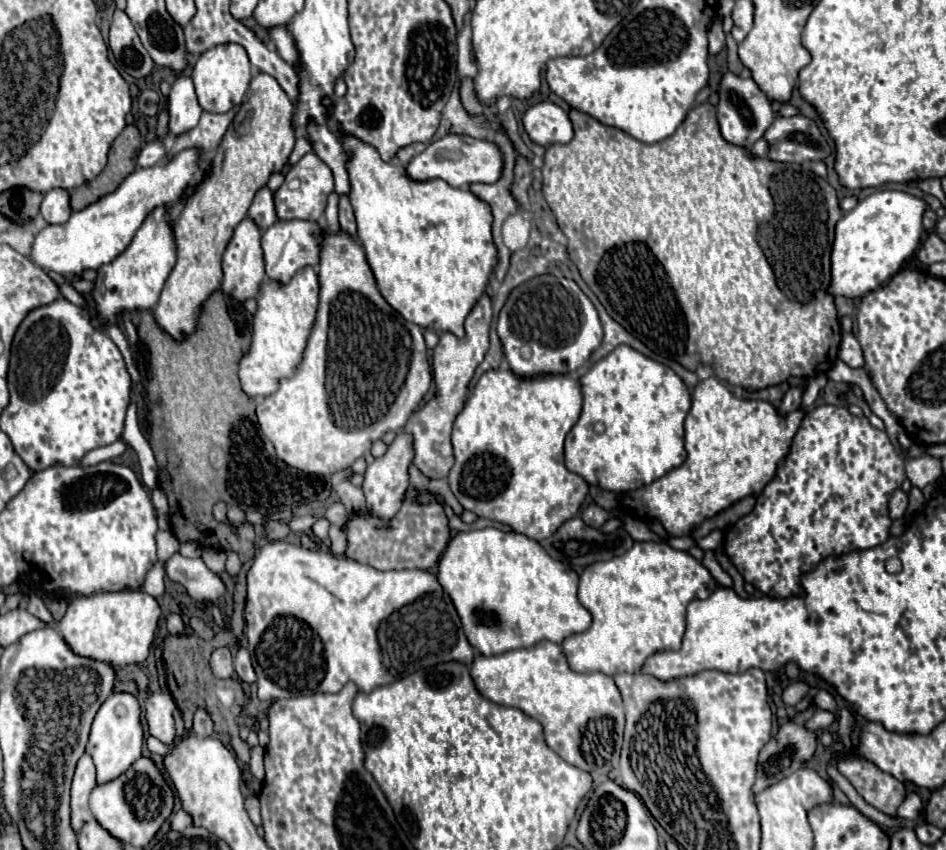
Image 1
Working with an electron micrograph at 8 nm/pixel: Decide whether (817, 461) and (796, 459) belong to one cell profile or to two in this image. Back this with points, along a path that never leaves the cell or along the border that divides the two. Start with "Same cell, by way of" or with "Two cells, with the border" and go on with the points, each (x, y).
Same cell, by way of (800, 455)

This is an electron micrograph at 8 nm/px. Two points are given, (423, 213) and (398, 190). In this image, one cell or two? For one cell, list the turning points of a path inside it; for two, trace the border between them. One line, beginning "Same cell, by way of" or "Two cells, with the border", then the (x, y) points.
Same cell, by way of (407, 205)

